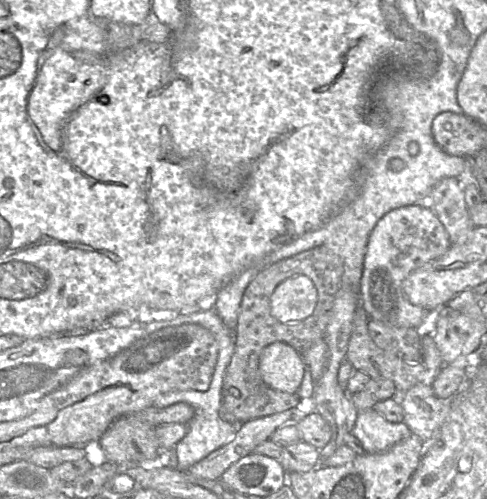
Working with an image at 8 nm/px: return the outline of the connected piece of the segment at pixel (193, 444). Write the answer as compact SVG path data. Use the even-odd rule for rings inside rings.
M194 308L188 312L184 313L184 315L189 315L185 317L193 317L195 314L201 312L213 315L213 318L208 318L208 322L204 324L199 321L191 323L201 324L210 330L218 344L218 358L212 381L207 391L186 390L168 392L158 396L153 403L153 407L166 408L173 404L184 402L193 406L195 409L194 417L188 424L170 423L157 426L155 429L161 447L161 456L157 463L161 466L168 466L181 471L187 471L210 453L231 442L238 430L236 424L223 420L219 415L219 410L222 405L224 375L235 351L235 334L224 325L214 309L199 310L199 308Z

